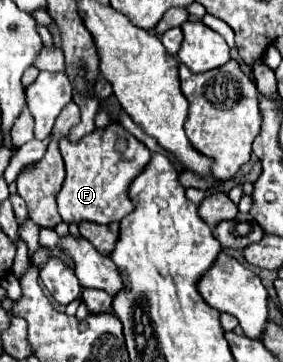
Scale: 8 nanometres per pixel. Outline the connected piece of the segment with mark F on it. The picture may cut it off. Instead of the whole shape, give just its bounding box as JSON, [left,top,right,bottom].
[56,123,152,225]

